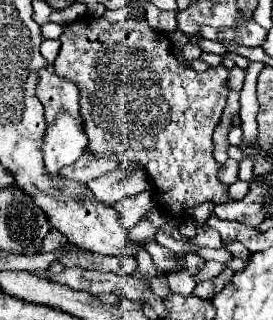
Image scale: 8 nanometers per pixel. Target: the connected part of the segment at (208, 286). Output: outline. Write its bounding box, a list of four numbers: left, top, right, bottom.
[193,274,229,300]

